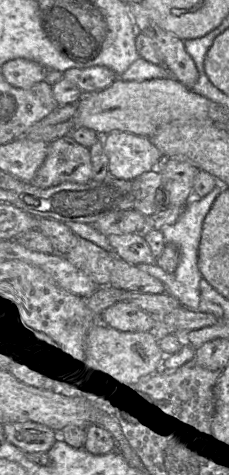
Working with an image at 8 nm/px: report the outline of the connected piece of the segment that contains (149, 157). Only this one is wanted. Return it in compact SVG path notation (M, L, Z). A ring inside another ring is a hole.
M112 132L103 136L109 177L133 180L157 168L165 159L147 137L129 132Z

